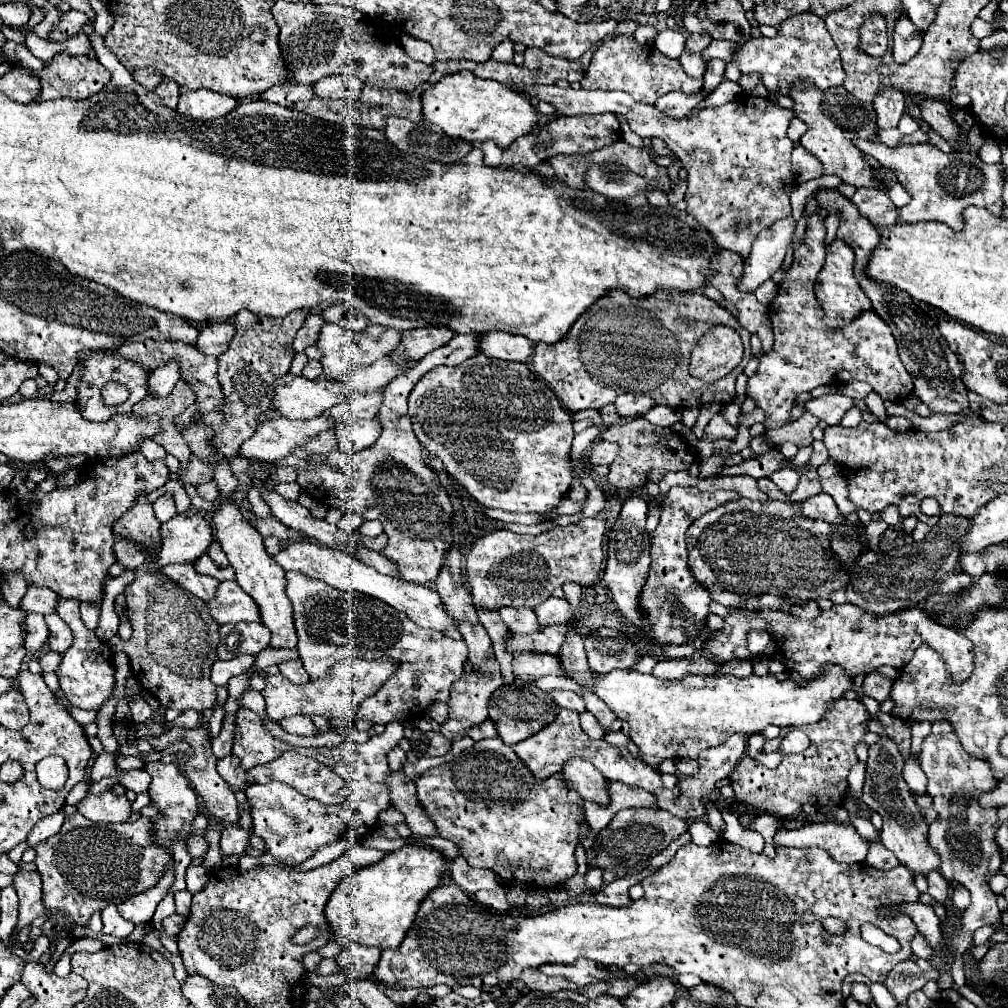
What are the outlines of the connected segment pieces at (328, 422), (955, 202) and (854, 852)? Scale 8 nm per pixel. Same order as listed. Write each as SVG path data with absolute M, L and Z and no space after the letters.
M272 419L262 423L256 433L242 443L240 455L246 459L262 459L266 463L276 463L288 457L296 447L308 443L318 433L334 429L334 419Z
M854 139L854 145L872 155L882 167L892 171L902 187L910 193L912 201L900 209L900 219L906 223L918 221L940 221L950 229L962 229L962 211L970 205L984 207L994 215L1002 213L1002 187L1004 181L1000 177L1002 165L986 165L976 155L964 155L958 151L942 153L934 145L918 143L918 145L902 145L902 147L886 147L878 141Z
M826 821L806 825L796 831L778 831L774 837L776 845L786 847L812 847L818 845L820 849L828 851L832 859L838 863L862 863L866 859L866 847L870 845L868 839L858 835L854 825Z

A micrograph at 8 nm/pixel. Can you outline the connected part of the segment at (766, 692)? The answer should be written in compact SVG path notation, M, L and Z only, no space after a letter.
M832 663L820 677L810 679L804 685L798 685L792 679L778 681L774 675L686 675L680 681L660 681L654 675L642 675L630 669L614 669L608 675L596 675L594 679L598 697L616 717L632 725L628 737L636 743L640 759L656 771L664 759L696 759L700 751L724 743L724 739L734 733L750 737L766 725L802 727L818 723L834 701L850 689L854 689L854 677Z

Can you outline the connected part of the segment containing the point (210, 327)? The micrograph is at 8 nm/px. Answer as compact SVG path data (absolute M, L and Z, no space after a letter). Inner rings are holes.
M214 321L214 323L208 323L206 327L200 329L196 347L206 355L218 357L228 349L232 337L234 337L234 325L232 323Z

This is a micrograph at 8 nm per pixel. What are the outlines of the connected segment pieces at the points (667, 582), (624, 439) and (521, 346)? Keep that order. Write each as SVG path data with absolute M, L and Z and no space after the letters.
M672 487L664 499L660 523L652 537L652 563L650 575L640 595L640 605L646 611L646 617L652 625L652 639L656 645L682 645L686 639L696 639L704 627L708 615L710 593L692 577L688 569L688 549L686 549L686 531L694 519L702 517L706 511L738 499L736 491L698 491L696 487Z
M630 419L628 423L610 425L600 439L620 445L618 457L610 463L610 473L606 475L606 481L616 489L642 489L650 481L660 481L670 471L688 471L690 465L698 461L698 451L688 445L678 431L654 427L646 419Z
M488 331L482 337L478 337L478 351L480 353L484 353L488 357L504 359L504 361L526 363L532 355L532 349L534 349L534 343L530 343L526 337L514 335L514 333Z

